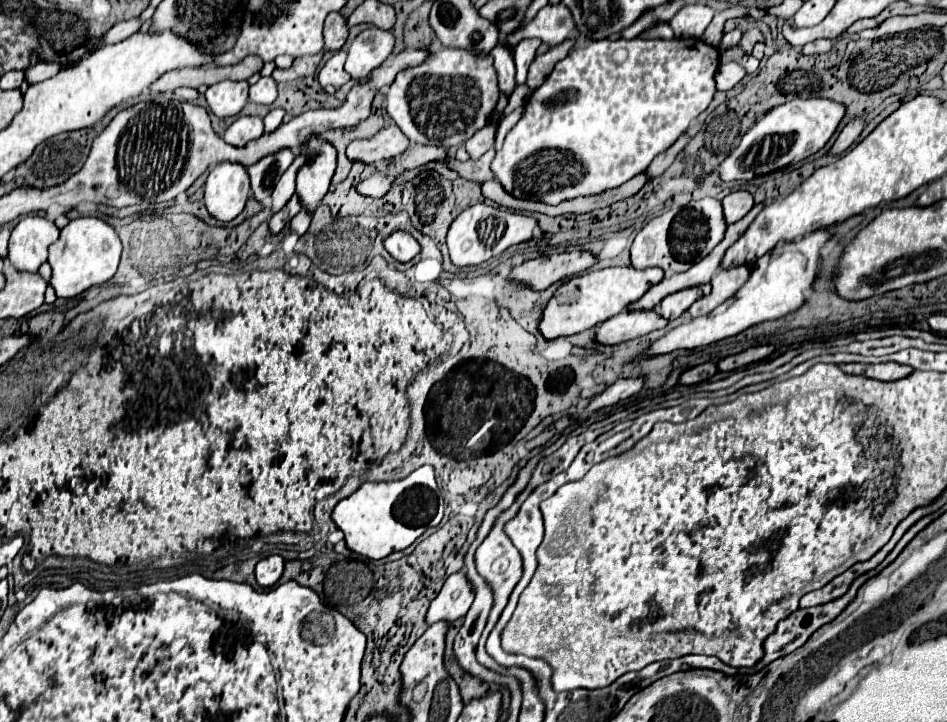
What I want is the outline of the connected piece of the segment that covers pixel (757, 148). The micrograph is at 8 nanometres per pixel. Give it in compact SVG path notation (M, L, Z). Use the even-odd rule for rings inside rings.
M809 97L809 99L793 99L785 105L779 105L765 113L737 143L737 147L727 155L727 159L719 167L721 181L751 181L755 177L773 173L787 165L799 163L825 147L825 143L835 133L839 121L843 119L845 107L833 103L831 99Z

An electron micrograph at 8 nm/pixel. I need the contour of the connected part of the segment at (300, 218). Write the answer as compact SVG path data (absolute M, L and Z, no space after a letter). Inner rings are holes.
M303 209L301 213L297 213L297 215L291 219L289 229L291 229L291 233L295 233L295 235L303 235L303 233L309 229L309 223L311 223L311 215Z

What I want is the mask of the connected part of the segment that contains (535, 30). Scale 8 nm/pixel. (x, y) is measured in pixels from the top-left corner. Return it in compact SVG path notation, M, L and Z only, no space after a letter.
M547 5L543 7L533 21L529 21L525 27L521 27L517 33L511 33L505 37L507 47L514 48L523 39L537 37L547 45L559 45L565 39L577 39L577 29L573 27L573 17L569 15L569 9L559 5Z

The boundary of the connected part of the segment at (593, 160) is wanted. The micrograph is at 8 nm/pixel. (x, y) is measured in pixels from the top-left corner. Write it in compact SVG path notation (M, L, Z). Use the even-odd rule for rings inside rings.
M603 39L573 49L529 97L523 119L507 133L501 151L497 151L491 161L493 179L517 199L543 201L547 205L615 189L645 171L651 161L669 149L687 131L691 121L709 107L715 95L717 67L719 51L701 39ZM537 151L565 151L565 155L573 155L573 159L581 163L581 179L577 179L577 183L565 183L565 187L549 187L545 175L525 175L525 159L537 155Z

